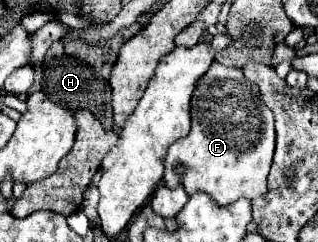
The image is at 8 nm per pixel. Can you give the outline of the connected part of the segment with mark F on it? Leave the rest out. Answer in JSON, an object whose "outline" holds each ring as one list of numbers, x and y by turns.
{"outline":[[214,62,198,82,198,94,192,96,190,134,168,148,164,184,168,188,182,184,188,194,204,192,218,206,228,206,240,198,254,200,268,192,266,178,274,144,274,116,262,102,258,86,248,80,246,88,242,68,228,68]]}

